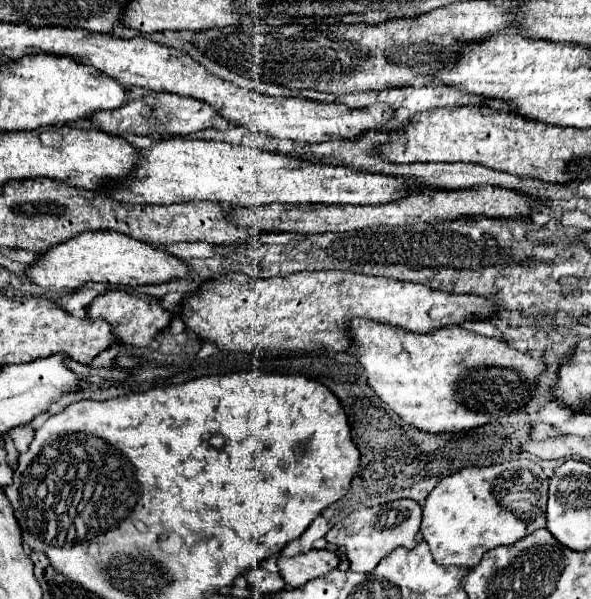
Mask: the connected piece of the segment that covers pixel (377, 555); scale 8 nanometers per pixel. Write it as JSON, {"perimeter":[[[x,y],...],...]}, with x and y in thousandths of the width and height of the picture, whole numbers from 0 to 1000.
{"perimeter":[[[675,833],[641,846],[597,853],[577,873],[563,876],[560,886],[550,893],[550,900],[563,910],[580,910],[587,917],[594,953],[628,957],[638,947],[638,940],[665,917],[672,913],[699,917],[706,910],[709,876],[712,876],[712,843],[695,833]]]}

